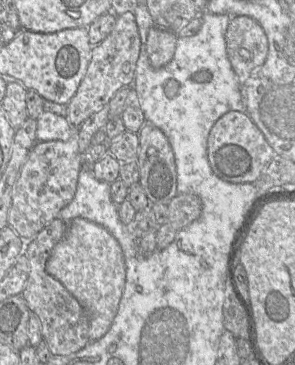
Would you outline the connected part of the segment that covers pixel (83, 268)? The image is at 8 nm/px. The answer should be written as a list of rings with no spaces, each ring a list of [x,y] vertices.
[[[75,218],[67,222],[66,232],[54,246],[45,269],[49,275],[60,281],[85,309],[89,319],[90,341],[96,341],[103,337],[116,316],[126,281],[124,255],[116,238],[105,228],[92,221]]]

